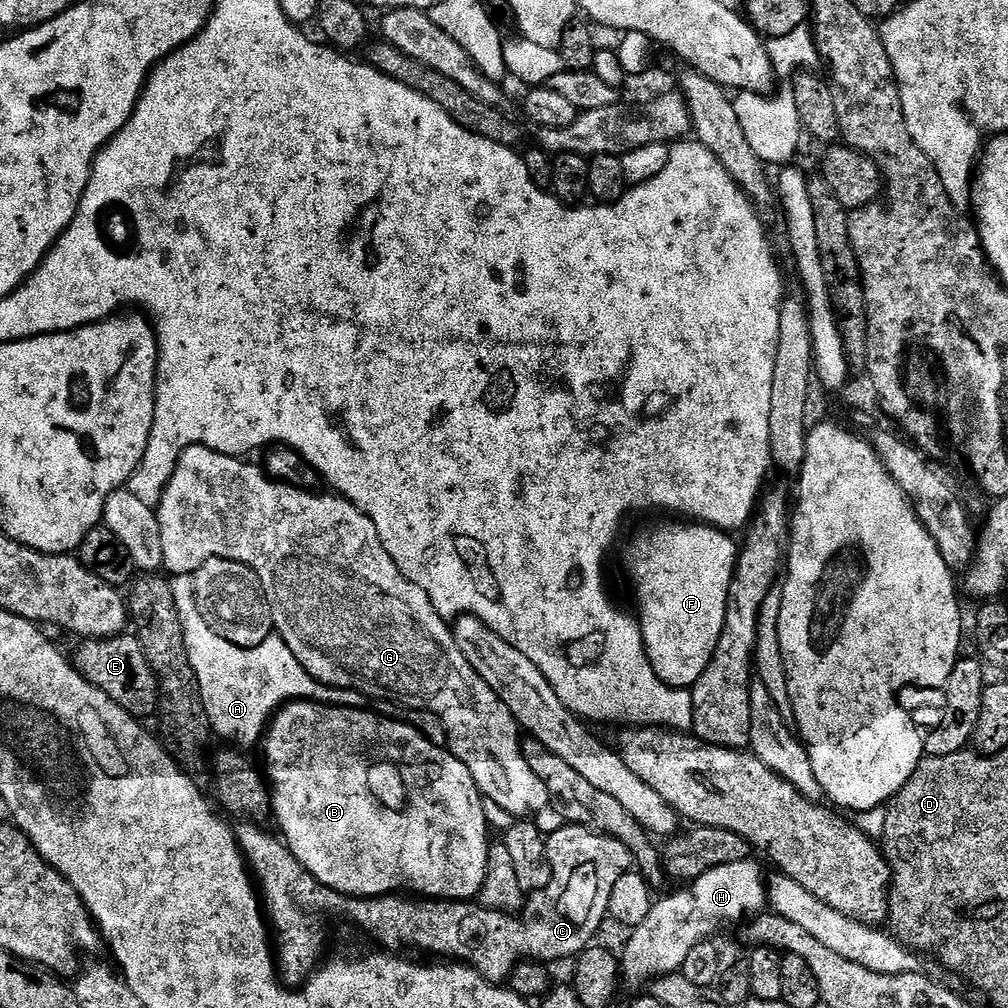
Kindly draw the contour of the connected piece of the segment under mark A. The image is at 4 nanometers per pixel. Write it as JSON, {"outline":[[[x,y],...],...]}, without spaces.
{"outline":[[[172,576],[171,585],[178,614],[181,615],[182,630],[185,634],[186,650],[190,664],[197,675],[201,698],[206,714],[212,723],[213,733],[224,740],[233,740],[233,745],[248,750],[251,744],[259,745],[266,735],[266,725],[278,711],[276,696],[285,696],[285,701],[315,700],[341,708],[363,709],[366,697],[362,692],[350,688],[331,688],[329,684],[319,684],[302,667],[298,658],[286,646],[286,642],[275,634],[253,648],[234,646],[208,623],[200,613],[196,601],[196,591],[192,576]]]}

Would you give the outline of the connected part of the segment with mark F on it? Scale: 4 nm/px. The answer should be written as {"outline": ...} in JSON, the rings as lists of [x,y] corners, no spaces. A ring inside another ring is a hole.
{"outline":[[[680,522],[684,524],[660,524],[651,532],[650,529],[644,528],[641,532],[636,532],[632,536],[632,541],[628,544],[628,572],[632,575],[632,584],[636,587],[636,604],[640,607],[638,619],[644,645],[648,651],[650,662],[654,666],[654,674],[662,683],[670,685],[672,688],[691,689],[693,684],[702,678],[706,666],[710,666],[710,658],[718,646],[718,638],[722,638],[722,626],[726,622],[726,598],[730,590],[732,575],[736,569],[736,557],[738,555],[737,541],[732,541],[727,531],[719,528],[713,528],[711,524],[702,524],[699,522]]]}

